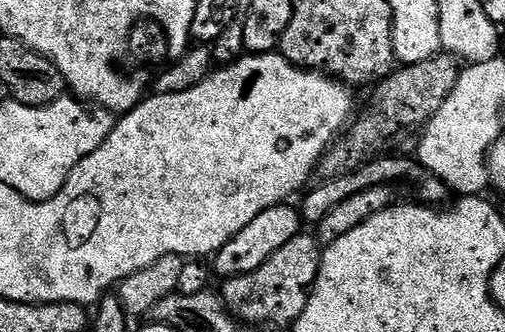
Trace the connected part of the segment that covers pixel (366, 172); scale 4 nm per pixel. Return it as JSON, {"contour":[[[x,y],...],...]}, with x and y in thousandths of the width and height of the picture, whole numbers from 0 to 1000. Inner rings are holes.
{"contour":[[[754,467],[747,473],[745,482],[731,485],[727,497],[719,497],[709,515],[701,515],[693,527],[677,527],[677,539],[653,539],[651,545],[634,545],[620,554],[600,584],[600,593],[604,590],[602,608],[592,608],[590,627],[596,657],[608,675],[612,666],[618,684],[632,681],[634,666],[646,660],[646,648],[653,648],[653,636],[661,636],[661,623],[671,623],[677,614],[677,599],[693,599],[693,587],[709,587],[709,575],[725,575],[733,563],[749,563],[750,557],[782,560],[786,554],[784,545],[810,545],[824,566],[830,587],[826,596],[851,623],[863,623],[885,608],[881,602],[891,593],[891,572],[881,563],[881,554],[871,539],[838,509],[830,485],[814,470],[808,470],[810,476],[768,470]]]}

